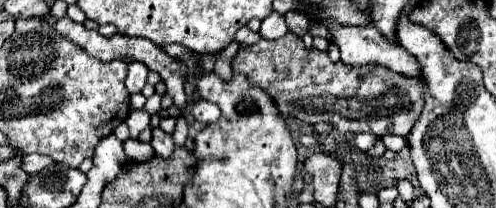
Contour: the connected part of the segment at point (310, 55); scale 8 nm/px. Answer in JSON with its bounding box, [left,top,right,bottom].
[232,33,424,137]

